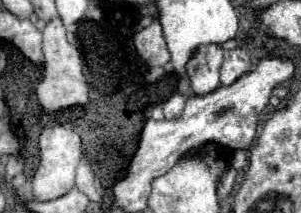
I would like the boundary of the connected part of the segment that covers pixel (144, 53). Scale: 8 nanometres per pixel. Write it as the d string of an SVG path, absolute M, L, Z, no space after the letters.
M157 19L133 37L133 45L135 45L139 57L151 67L163 67L171 61L161 23Z

